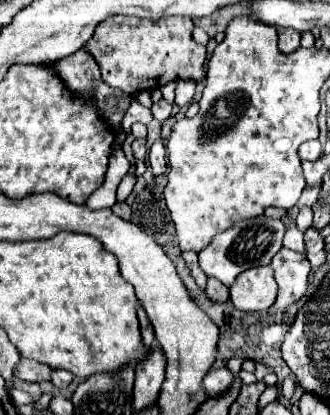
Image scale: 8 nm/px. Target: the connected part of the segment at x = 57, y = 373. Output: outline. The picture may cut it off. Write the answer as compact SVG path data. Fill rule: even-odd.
M53 370L53 374L51 374L51 384L55 388L63 388L63 386L67 388L71 384L71 380L73 380L73 376L69 372L63 372L63 370Z

